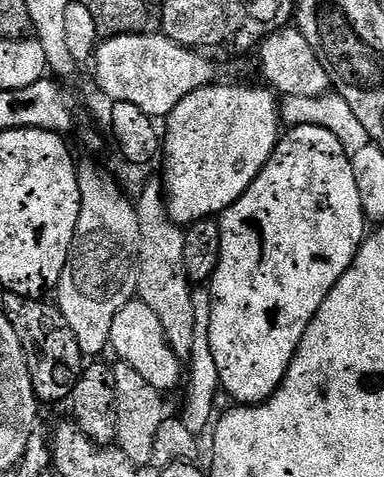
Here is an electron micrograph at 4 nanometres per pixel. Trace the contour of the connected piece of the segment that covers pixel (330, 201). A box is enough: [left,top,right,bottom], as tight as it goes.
[208,125,368,405]

